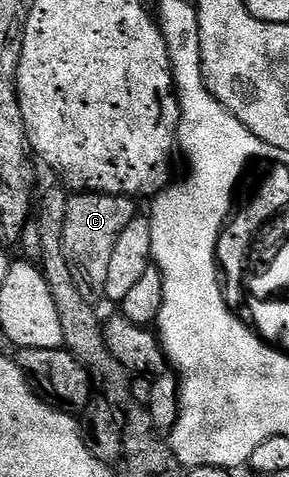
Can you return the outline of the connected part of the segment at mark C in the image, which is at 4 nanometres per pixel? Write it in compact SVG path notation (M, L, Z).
M77 192L69 199L66 224L63 228L63 252L79 292L89 303L102 301L111 252L115 252L115 240L119 240L123 228L127 228L127 224L131 224L135 217L133 206L134 199L115 194Z

